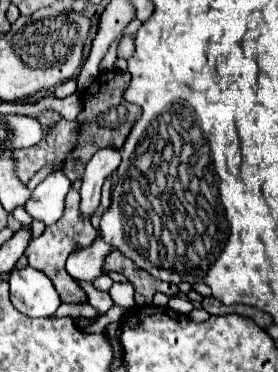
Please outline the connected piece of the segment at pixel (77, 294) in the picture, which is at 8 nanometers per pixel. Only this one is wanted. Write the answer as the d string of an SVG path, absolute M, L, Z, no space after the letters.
M71 188L67 198L65 198L63 218L57 220L55 224L51 224L51 226L47 226L45 232L37 240L33 240L25 250L25 254L29 256L29 266L35 268L35 270L41 270L43 274L49 276L49 280L57 288L63 302L83 302L83 300L87 300L85 290L65 270L65 260L71 254L71 244L75 244L75 232L79 232L79 244L93 244L93 240L97 236L97 232L95 232L95 228L91 226L89 220L87 220L87 224L79 224L79 220L81 220L79 218L79 192Z

